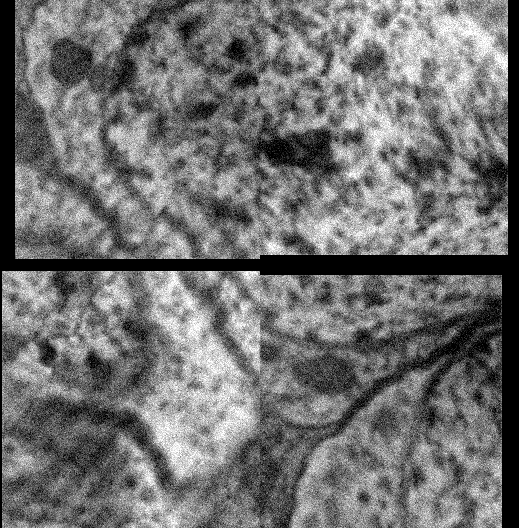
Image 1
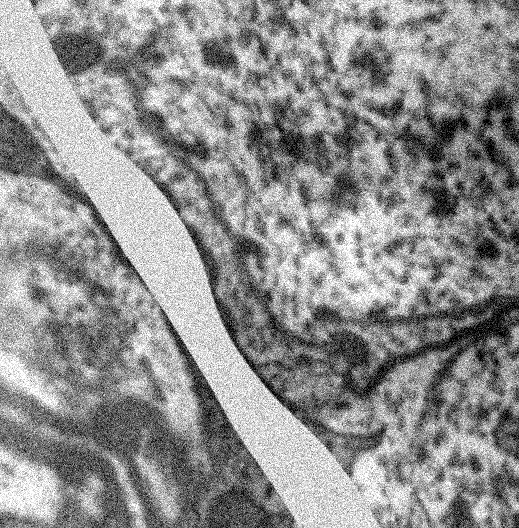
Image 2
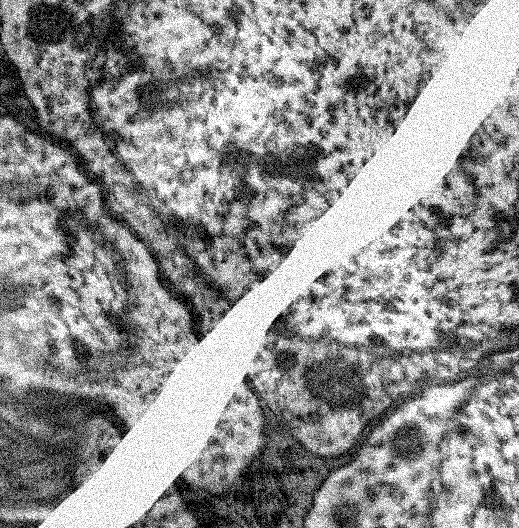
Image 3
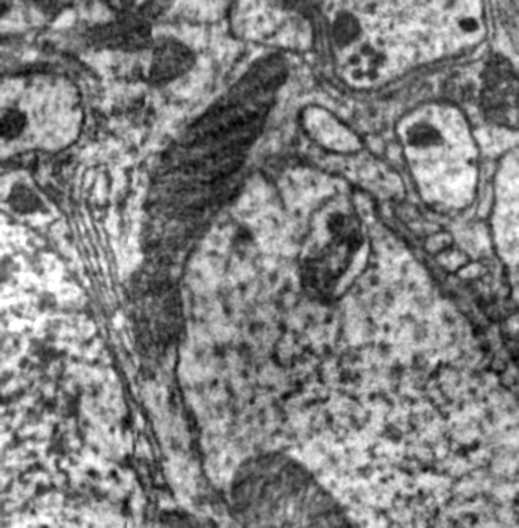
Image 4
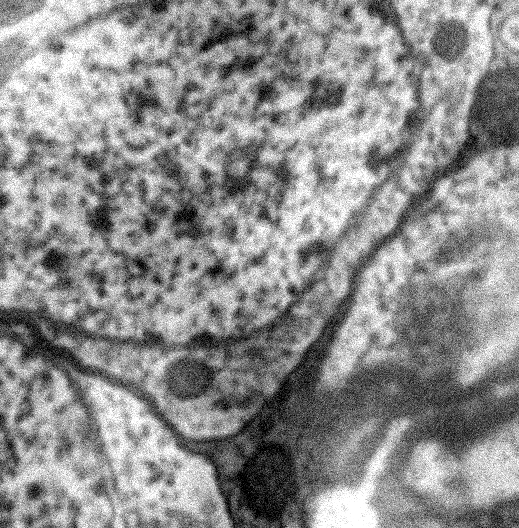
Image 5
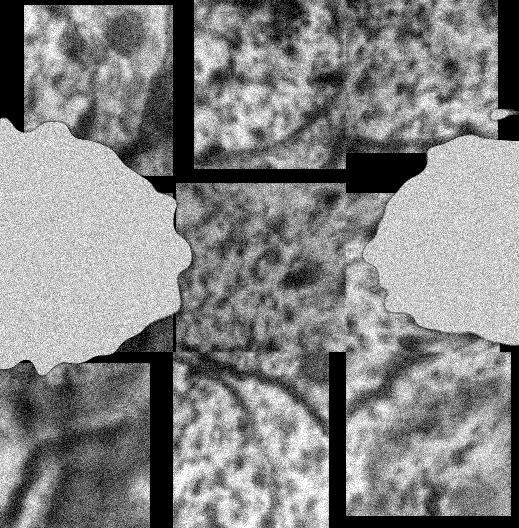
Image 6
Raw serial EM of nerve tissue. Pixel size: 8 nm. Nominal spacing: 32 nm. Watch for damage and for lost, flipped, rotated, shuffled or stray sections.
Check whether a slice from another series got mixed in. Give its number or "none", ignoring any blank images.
4

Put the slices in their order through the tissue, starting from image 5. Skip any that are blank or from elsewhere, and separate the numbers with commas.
5, 2, 6, 1, 3

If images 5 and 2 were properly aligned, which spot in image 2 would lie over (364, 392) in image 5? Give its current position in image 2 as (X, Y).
(151, 427)

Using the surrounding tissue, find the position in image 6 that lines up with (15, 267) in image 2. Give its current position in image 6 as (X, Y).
(497, 426)

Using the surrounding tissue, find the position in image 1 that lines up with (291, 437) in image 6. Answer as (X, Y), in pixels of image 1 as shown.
(378, 436)

